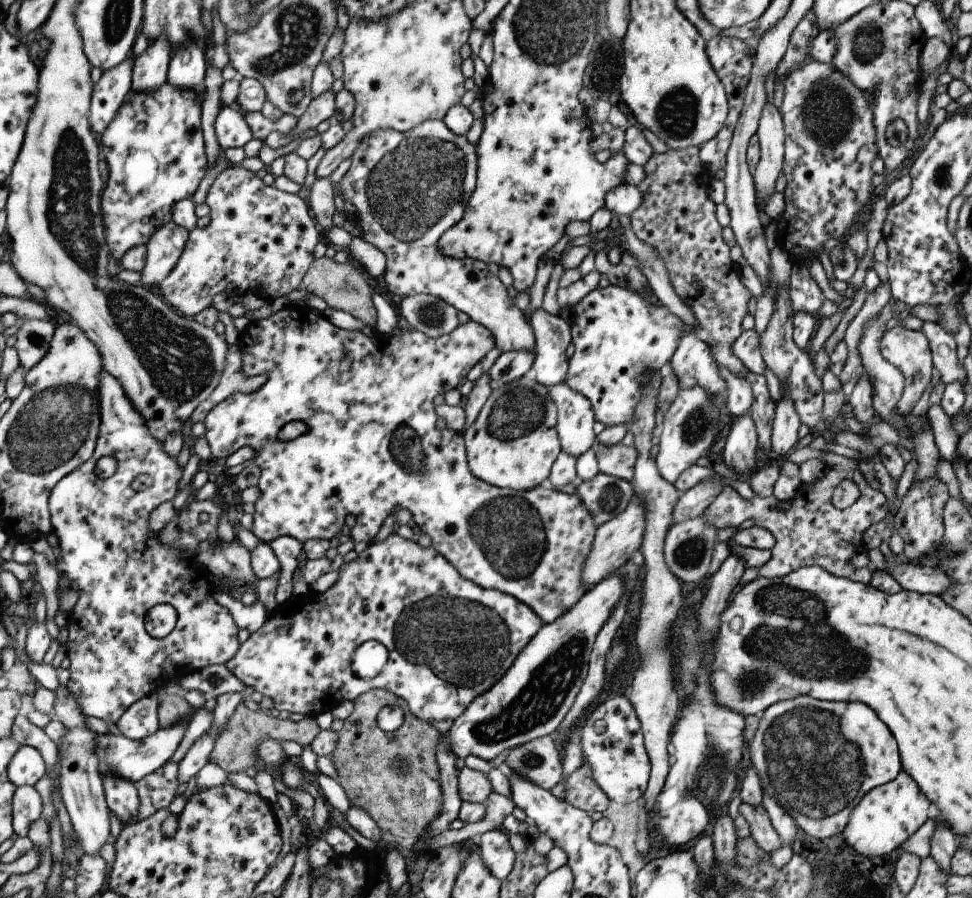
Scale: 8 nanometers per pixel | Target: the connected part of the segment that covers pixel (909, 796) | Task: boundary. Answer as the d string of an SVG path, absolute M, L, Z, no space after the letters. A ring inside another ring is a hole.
M901 769L888 783L865 793L849 813L841 836L851 850L861 856L883 856L896 850L917 830L931 813L931 804L913 779Z

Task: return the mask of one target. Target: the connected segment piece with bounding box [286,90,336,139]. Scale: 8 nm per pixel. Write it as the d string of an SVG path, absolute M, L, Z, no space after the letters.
M326 90L319 93L305 108L305 112L297 119L295 127L286 135L291 139L298 133L309 129L314 129L319 122L323 120L332 119L336 110L334 105L335 94Z

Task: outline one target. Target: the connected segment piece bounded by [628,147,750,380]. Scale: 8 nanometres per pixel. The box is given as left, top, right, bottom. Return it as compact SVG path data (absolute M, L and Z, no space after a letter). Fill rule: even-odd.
M687 147L686 149L679 149L678 151L672 151L668 149L667 151L659 154L654 151L649 156L648 161L645 162L643 167L643 180L636 184L637 190L641 195L641 202L636 209L633 209L633 212L628 214L630 218L631 230L634 232L635 236L638 239L641 239L641 242L644 242L646 245L651 245L656 252L656 255L663 263L665 270L668 272L668 279L674 293L682 300L682 303L689 307L690 313L693 315L695 324L690 327L689 325L682 324L682 334L683 335L695 335L698 339L703 341L710 350L713 360L716 362L717 366L725 367L732 375L735 375L737 378L746 380L746 373L748 370L745 368L745 365L731 353L731 344L735 342L735 339L742 333L740 322L743 316L747 313L747 300L749 300L750 293L745 288L745 285L740 281L738 268L731 262L729 259L729 246L722 241L722 227L717 223L715 219L715 203L713 203L707 197L707 186L711 178L707 169L704 169L699 162L698 157L698 147ZM707 274L715 274L715 280L707 278Z

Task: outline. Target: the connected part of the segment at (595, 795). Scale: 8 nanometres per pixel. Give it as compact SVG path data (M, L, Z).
M583 759L580 760L579 767L568 776L565 794L562 795L565 796L565 802L588 814L602 812L609 802L593 780L590 766Z

